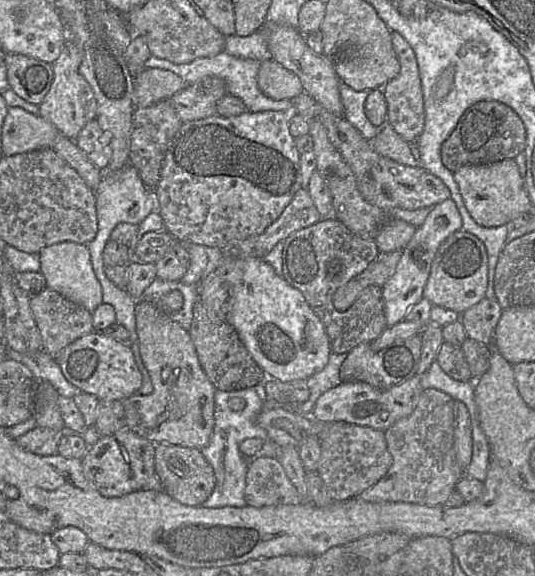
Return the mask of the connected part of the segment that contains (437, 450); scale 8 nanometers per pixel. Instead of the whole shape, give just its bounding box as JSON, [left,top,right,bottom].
[357,389,465,506]

